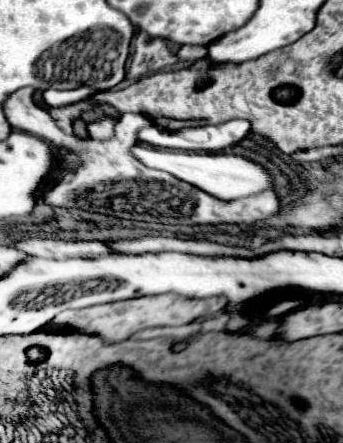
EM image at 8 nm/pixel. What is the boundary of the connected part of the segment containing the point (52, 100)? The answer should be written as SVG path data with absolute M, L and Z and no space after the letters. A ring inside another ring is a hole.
M78 87L71 90L48 89L43 92L43 100L50 107L70 105L89 97L93 93L91 87Z

